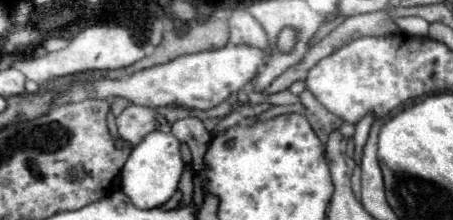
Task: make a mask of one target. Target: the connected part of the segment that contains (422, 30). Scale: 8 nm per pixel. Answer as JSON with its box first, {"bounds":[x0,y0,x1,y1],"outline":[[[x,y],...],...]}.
{"bounds":[395,18,429,38],"outline":[[[397,18],[395,22],[409,36],[421,36],[421,38],[425,38],[427,32],[429,32],[429,22],[425,18]]]}

